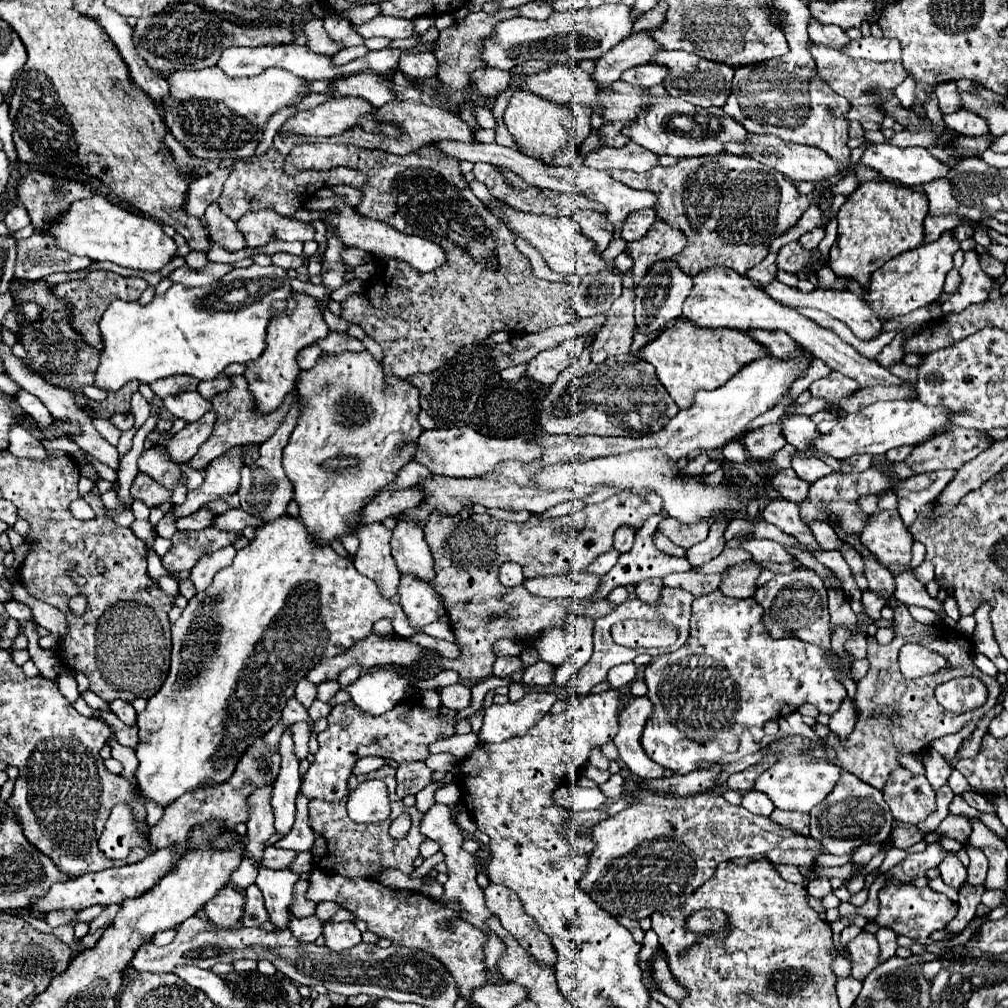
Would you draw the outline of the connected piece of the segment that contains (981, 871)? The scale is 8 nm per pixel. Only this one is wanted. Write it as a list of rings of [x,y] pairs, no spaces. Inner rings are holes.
[[[966,842],[963,844],[970,858],[969,866],[967,867],[968,884],[975,887],[984,885],[987,877],[988,859],[985,854],[973,847],[968,847]]]

